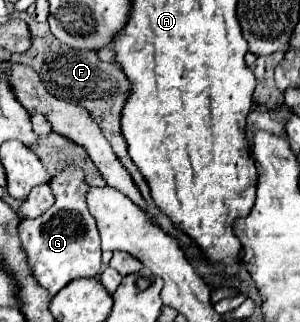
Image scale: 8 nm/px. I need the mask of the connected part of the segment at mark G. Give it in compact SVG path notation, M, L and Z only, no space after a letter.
M64 168L50 180L50 188L56 202L42 216L22 220L18 224L18 234L32 276L50 292L50 296L54 296L74 278L98 276L102 266L102 250L96 220L86 206L86 190L90 186L84 182L84 172L80 168Z

